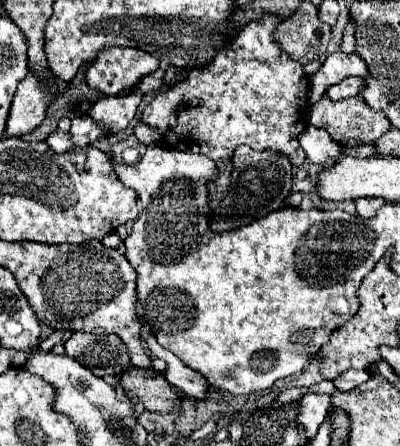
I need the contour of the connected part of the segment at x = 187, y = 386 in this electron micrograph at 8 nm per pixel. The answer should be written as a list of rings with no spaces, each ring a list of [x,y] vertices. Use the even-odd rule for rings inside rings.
[[[142,324],[142,338],[146,340],[148,344],[148,350],[152,352],[152,356],[156,358],[162,358],[168,362],[166,366],[166,380],[172,384],[172,386],[178,386],[186,396],[194,398],[194,400],[202,400],[208,392],[210,392],[210,386],[208,382],[202,378],[202,374],[198,374],[196,370],[184,366],[184,362],[180,362],[180,358],[176,358],[172,352],[168,352],[166,348],[162,348],[154,336],[150,336],[148,332],[148,326]]]

